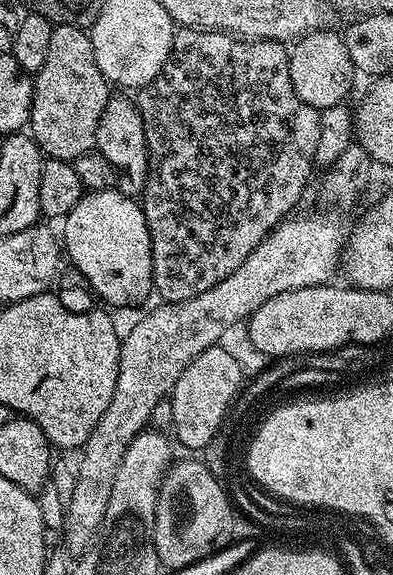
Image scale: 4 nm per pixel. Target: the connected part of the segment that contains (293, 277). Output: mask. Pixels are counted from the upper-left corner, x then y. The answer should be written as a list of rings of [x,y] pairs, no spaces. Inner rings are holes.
[[[294,215],[289,219],[279,221],[275,229],[254,248],[252,255],[248,255],[248,259],[244,259],[244,263],[240,263],[240,267],[236,267],[236,271],[232,271],[232,275],[228,275],[220,283],[216,283],[216,287],[208,287],[208,291],[204,291],[192,299],[158,303],[158,306],[156,306],[150,314],[147,315],[146,313],[142,315],[139,322],[130,330],[128,337],[121,340],[122,350],[120,351],[120,363],[118,364],[118,374],[116,375],[116,391],[112,391],[112,403],[108,403],[108,411],[104,411],[104,415],[100,415],[100,423],[96,423],[92,435],[88,435],[86,444],[83,445],[80,450],[80,456],[82,456],[82,458],[78,461],[78,474],[74,477],[74,490],[71,491],[70,502],[66,505],[66,541],[71,545],[71,547],[69,546],[71,550],[75,549],[74,551],[81,551],[87,548],[90,542],[94,540],[94,534],[98,531],[98,525],[104,519],[104,511],[108,511],[108,499],[112,496],[112,487],[116,483],[116,471],[120,471],[120,459],[124,459],[124,451],[128,451],[128,443],[132,443],[132,439],[136,439],[136,435],[143,432],[143,430],[151,424],[156,407],[163,399],[169,398],[170,392],[174,389],[176,379],[180,379],[180,375],[184,375],[184,367],[188,367],[188,363],[192,363],[192,359],[196,359],[196,355],[200,355],[200,351],[204,351],[208,347],[219,344],[219,342],[223,340],[221,337],[224,336],[237,321],[245,322],[264,303],[268,303],[268,299],[272,299],[272,295],[280,295],[284,291],[296,291],[297,289],[312,287],[313,285],[325,285],[333,278],[330,276],[333,275],[334,268],[339,268],[344,252],[344,229],[342,233],[341,227],[338,226],[336,222],[329,221],[326,217],[298,216],[299,215]]]

